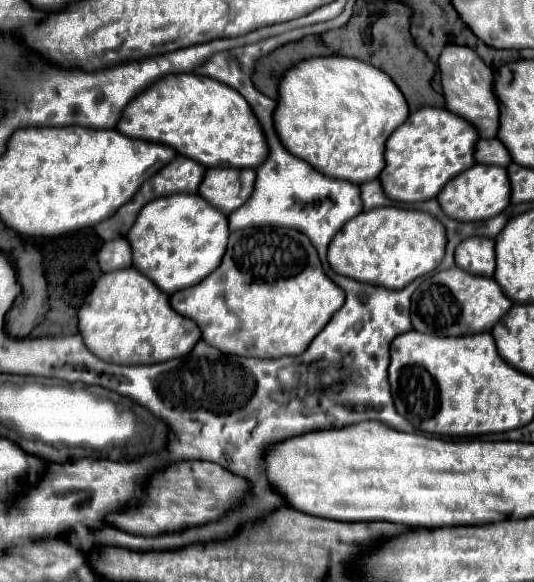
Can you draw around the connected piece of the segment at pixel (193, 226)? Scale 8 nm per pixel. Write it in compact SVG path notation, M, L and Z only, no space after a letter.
M168 195L150 201L138 213L136 223L128 233L132 245L132 261L138 271L152 279L162 291L172 295L174 291L198 285L210 271L222 263L222 255L228 245L228 217L212 207L200 195Z

